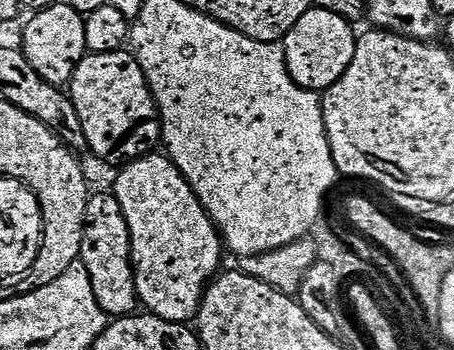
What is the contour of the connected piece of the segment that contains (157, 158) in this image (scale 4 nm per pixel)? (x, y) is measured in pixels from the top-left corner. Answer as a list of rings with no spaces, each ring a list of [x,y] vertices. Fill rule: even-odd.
[[[149,152],[127,161],[121,167],[112,193],[118,199],[130,233],[130,253],[134,263],[134,281],[138,285],[138,301],[149,313],[169,322],[189,323],[197,315],[208,289],[208,283],[219,273],[224,255],[222,235],[202,207],[198,193],[188,184],[177,166],[162,152]]]

